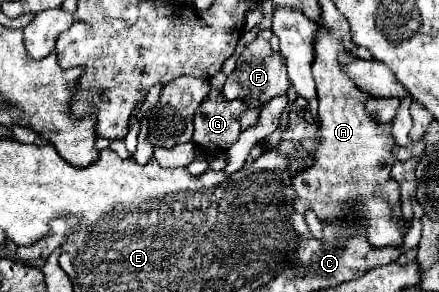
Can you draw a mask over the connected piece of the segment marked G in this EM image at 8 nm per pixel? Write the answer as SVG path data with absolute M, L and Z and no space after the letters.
M212 89L194 117L194 143L206 151L226 151L240 135L240 117L248 109L242 99L224 101L222 93Z

